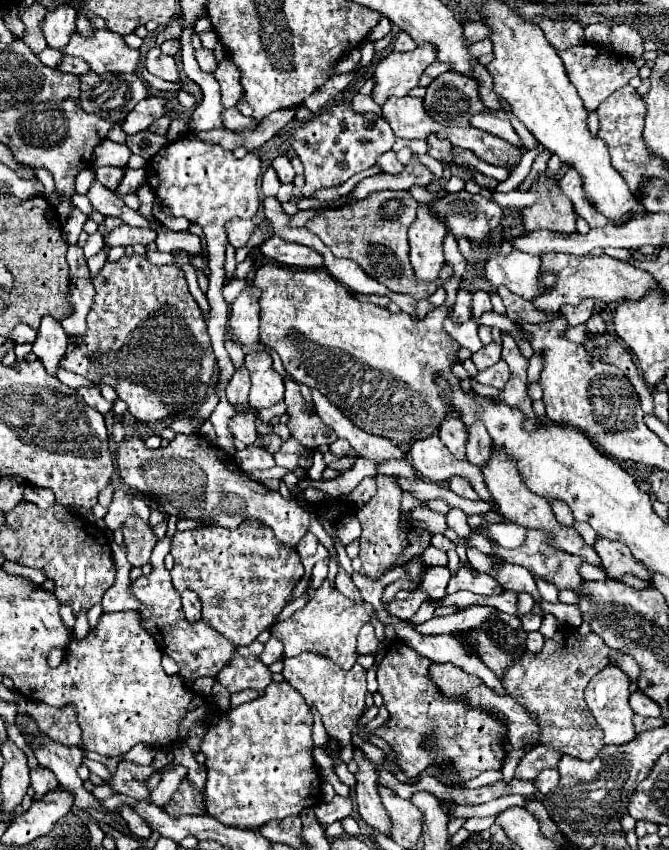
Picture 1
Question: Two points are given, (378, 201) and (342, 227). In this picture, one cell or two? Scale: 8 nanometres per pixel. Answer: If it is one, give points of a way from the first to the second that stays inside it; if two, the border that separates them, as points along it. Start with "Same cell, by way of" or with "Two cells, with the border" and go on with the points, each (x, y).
Same cell, by way of (364, 222)

